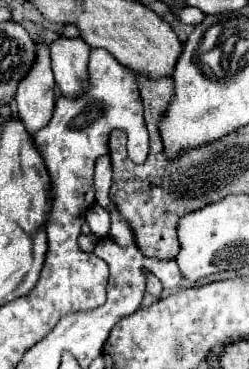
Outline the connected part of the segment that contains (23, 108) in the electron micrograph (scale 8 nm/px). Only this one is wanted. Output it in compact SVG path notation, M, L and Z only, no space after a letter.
M36 41L36 47L38 51L34 67L30 67L26 77L18 83L16 91L18 115L30 135L40 131L50 121L56 95L56 83L50 67L50 47L44 41Z

